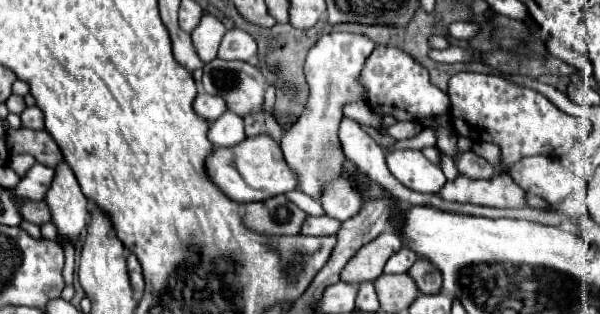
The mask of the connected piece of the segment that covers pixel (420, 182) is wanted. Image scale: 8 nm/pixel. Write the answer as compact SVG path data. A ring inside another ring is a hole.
M393 149L385 153L385 161L397 181L419 193L439 193L447 181L443 171L415 149Z

